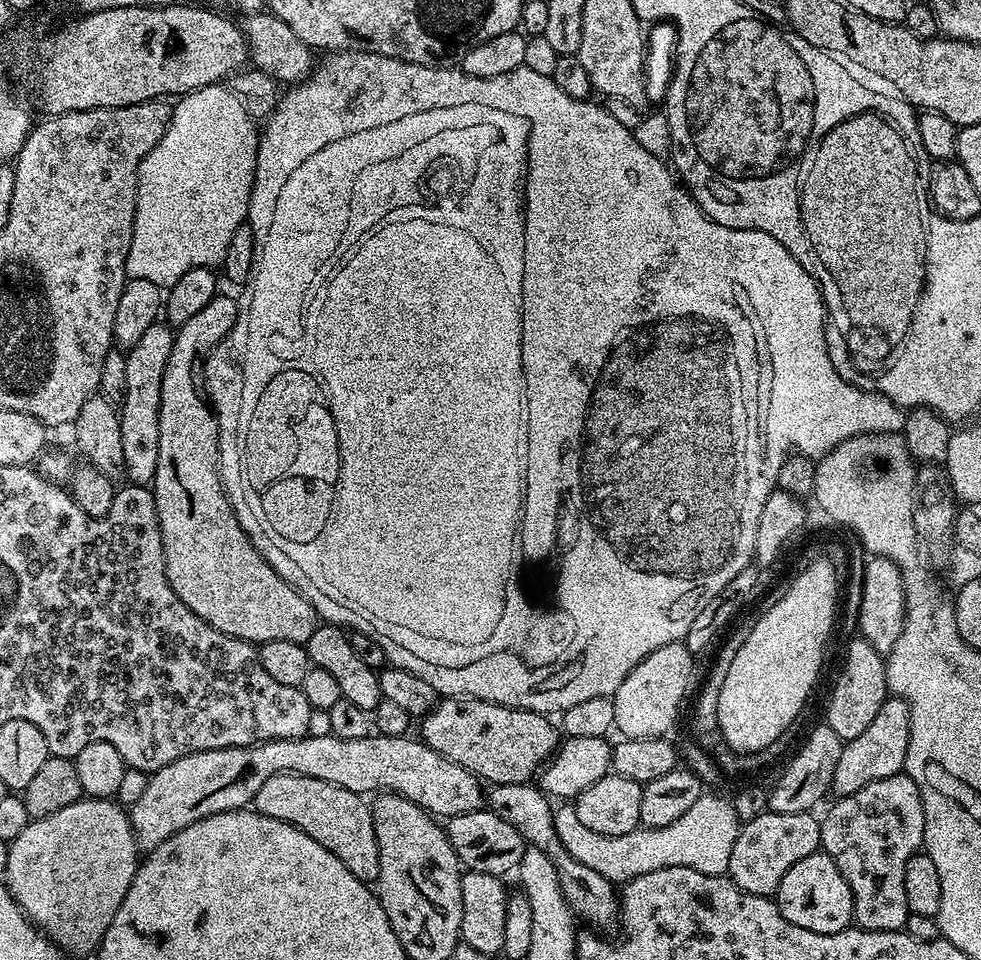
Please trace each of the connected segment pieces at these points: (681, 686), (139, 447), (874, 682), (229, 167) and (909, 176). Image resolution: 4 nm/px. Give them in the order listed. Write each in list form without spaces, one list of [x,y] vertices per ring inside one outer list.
[[[687,643],[667,644],[654,650],[654,654],[642,658],[642,662],[638,662],[638,666],[626,674],[622,686],[618,686],[610,698],[614,702],[615,731],[620,732],[623,739],[654,740],[669,735],[668,731],[680,716],[680,703],[692,680],[692,660],[694,653],[689,650]]]
[[[157,322],[138,338],[133,348],[127,349],[126,390],[124,401],[118,406],[122,426],[122,458],[124,476],[131,483],[151,485],[158,466],[158,410],[162,398],[162,374],[166,374],[166,362],[170,362],[170,350],[174,332],[167,323]]]
[[[855,638],[848,644],[848,657],[844,660],[844,669],[840,672],[840,677],[836,680],[836,685],[832,688],[832,697],[828,700],[828,716],[826,723],[834,734],[842,742],[847,742],[858,738],[870,722],[874,722],[874,717],[878,715],[878,710],[882,710],[885,700],[889,699],[888,679],[886,678],[885,657],[870,646],[863,638]]]
[[[231,87],[199,88],[175,101],[166,134],[162,134],[154,150],[146,154],[138,170],[136,217],[130,250],[124,263],[124,274],[128,280],[171,286],[182,278],[182,274],[186,274],[186,270],[215,269],[223,265],[230,237],[248,218],[259,145],[257,121],[246,114],[246,106],[234,98]]]
[[[863,112],[857,116],[851,116],[846,118],[838,126],[834,126],[834,130],[830,130],[825,136],[823,136],[816,145],[814,151],[810,156],[810,163],[807,165],[806,171],[802,176],[802,183],[800,186],[800,217],[802,218],[802,226],[806,230],[806,238],[810,238],[810,246],[814,246],[814,251],[818,253],[818,264],[815,265],[814,275],[820,285],[820,294],[824,297],[824,307],[827,315],[830,317],[831,327],[838,330],[850,330],[854,324],[864,324],[864,326],[882,326],[882,328],[894,328],[894,330],[907,330],[911,324],[911,318],[914,314],[914,310],[918,306],[920,292],[923,290],[923,286],[926,283],[924,278],[924,260],[921,257],[921,253],[924,252],[924,247],[927,246],[927,234],[925,232],[925,213],[920,213],[920,188],[922,192],[922,184],[916,181],[916,164],[912,161],[913,149],[910,147],[907,140],[904,139],[901,129],[896,128],[892,124],[887,124],[883,120],[883,115],[874,112]]]

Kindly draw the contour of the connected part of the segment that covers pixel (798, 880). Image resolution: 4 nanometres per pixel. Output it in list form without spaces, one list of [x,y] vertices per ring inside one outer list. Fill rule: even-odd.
[[[823,850],[802,858],[802,862],[794,862],[794,866],[786,870],[786,878],[782,878],[778,890],[774,893],[774,899],[782,918],[786,918],[786,922],[794,922],[794,926],[802,926],[802,930],[814,930],[818,934],[834,934],[849,927],[854,920],[850,886],[846,878],[842,878],[842,870],[838,870],[834,858],[830,858]]]

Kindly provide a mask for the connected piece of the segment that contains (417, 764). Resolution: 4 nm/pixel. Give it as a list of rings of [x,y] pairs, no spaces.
[[[373,734],[366,738],[306,735],[298,740],[263,740],[245,748],[192,752],[151,773],[142,798],[130,806],[128,821],[132,823],[137,849],[144,854],[153,852],[166,838],[210,814],[249,807],[262,782],[283,772],[322,778],[322,782],[334,782],[334,786],[361,794],[393,792],[427,809],[436,818],[485,807],[486,792],[480,777],[458,766],[458,762],[450,762],[438,750],[430,750],[423,740],[410,737],[408,734],[396,737]]]

